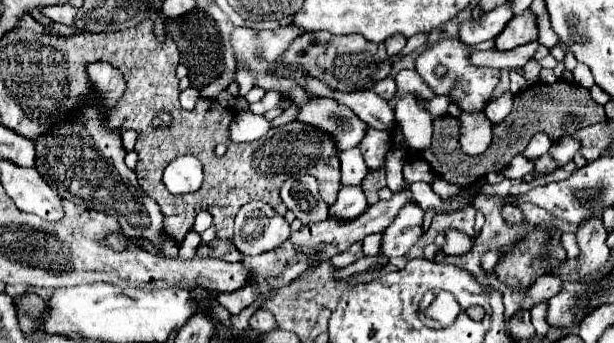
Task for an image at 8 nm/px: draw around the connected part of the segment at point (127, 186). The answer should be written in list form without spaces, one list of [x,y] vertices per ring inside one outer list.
[[[104,62],[90,64],[88,76],[98,90],[100,104],[84,108],[84,112],[78,118],[52,128],[52,132],[40,136],[40,140],[34,142],[36,170],[44,176],[44,180],[48,180],[48,184],[52,184],[52,188],[60,192],[60,196],[64,196],[64,200],[82,204],[86,208],[116,218],[126,236],[148,236],[152,244],[156,244],[166,256],[174,258],[176,244],[168,244],[168,240],[160,236],[162,212],[158,204],[152,198],[148,198],[138,186],[134,170],[130,170],[124,164],[126,152],[120,142],[120,132],[112,132],[104,120],[106,112],[120,100],[120,96],[126,90],[124,76],[118,68]]]

